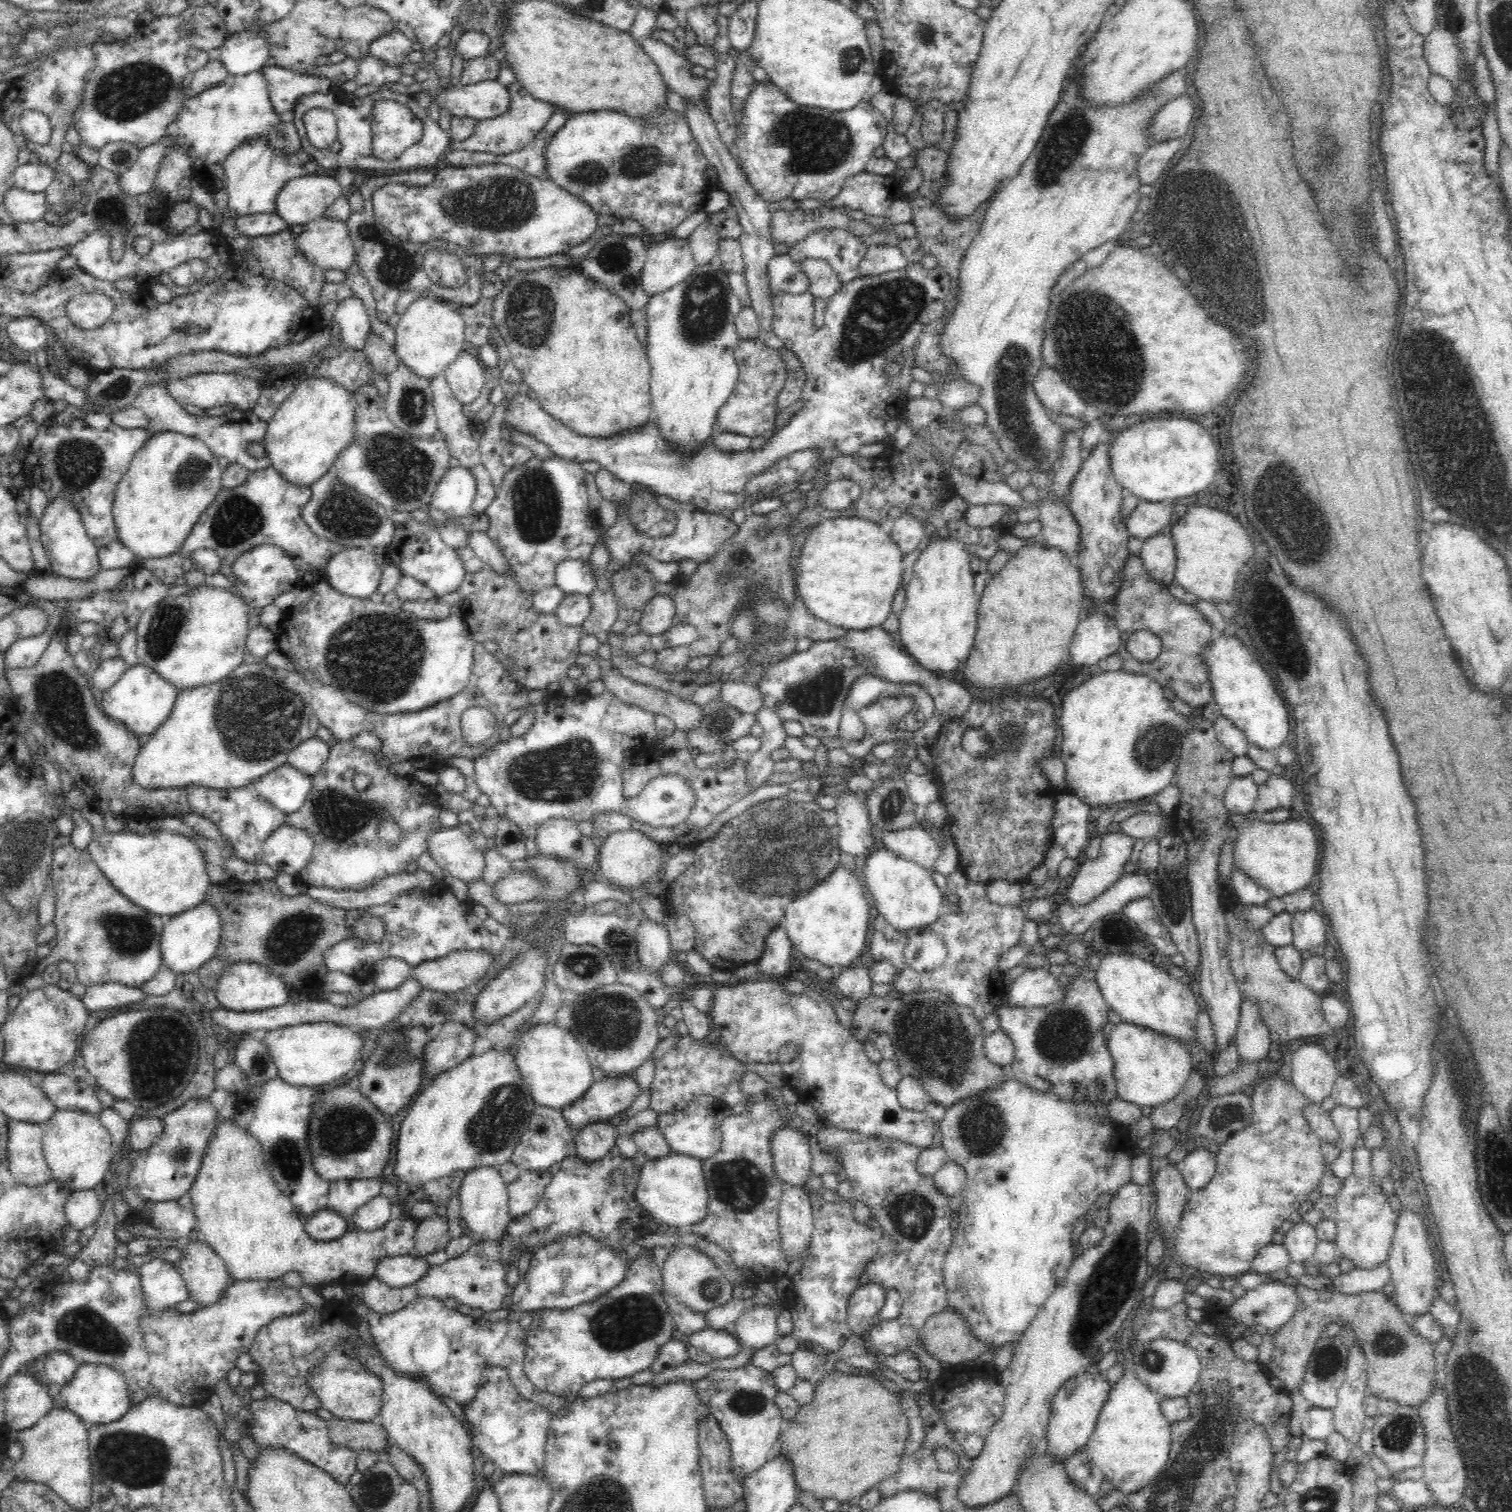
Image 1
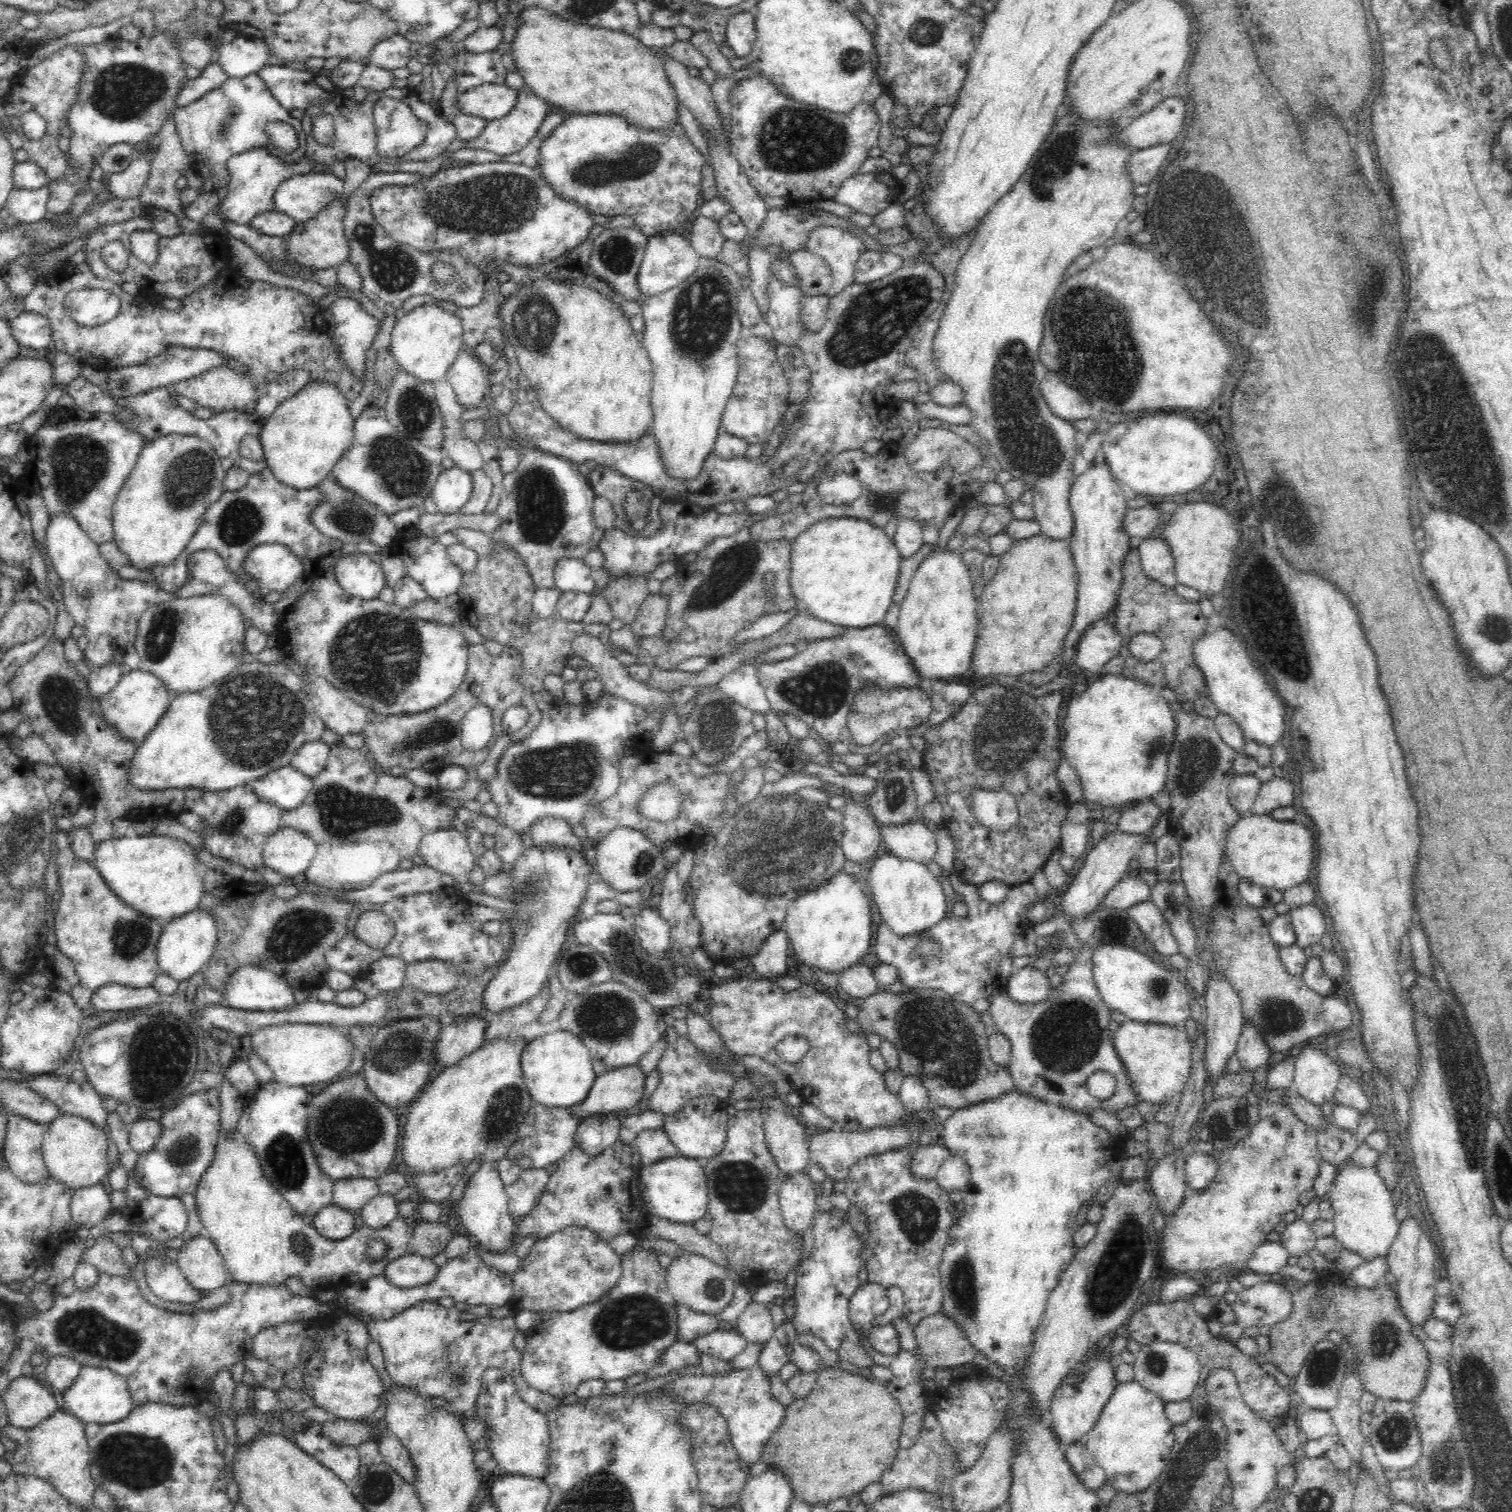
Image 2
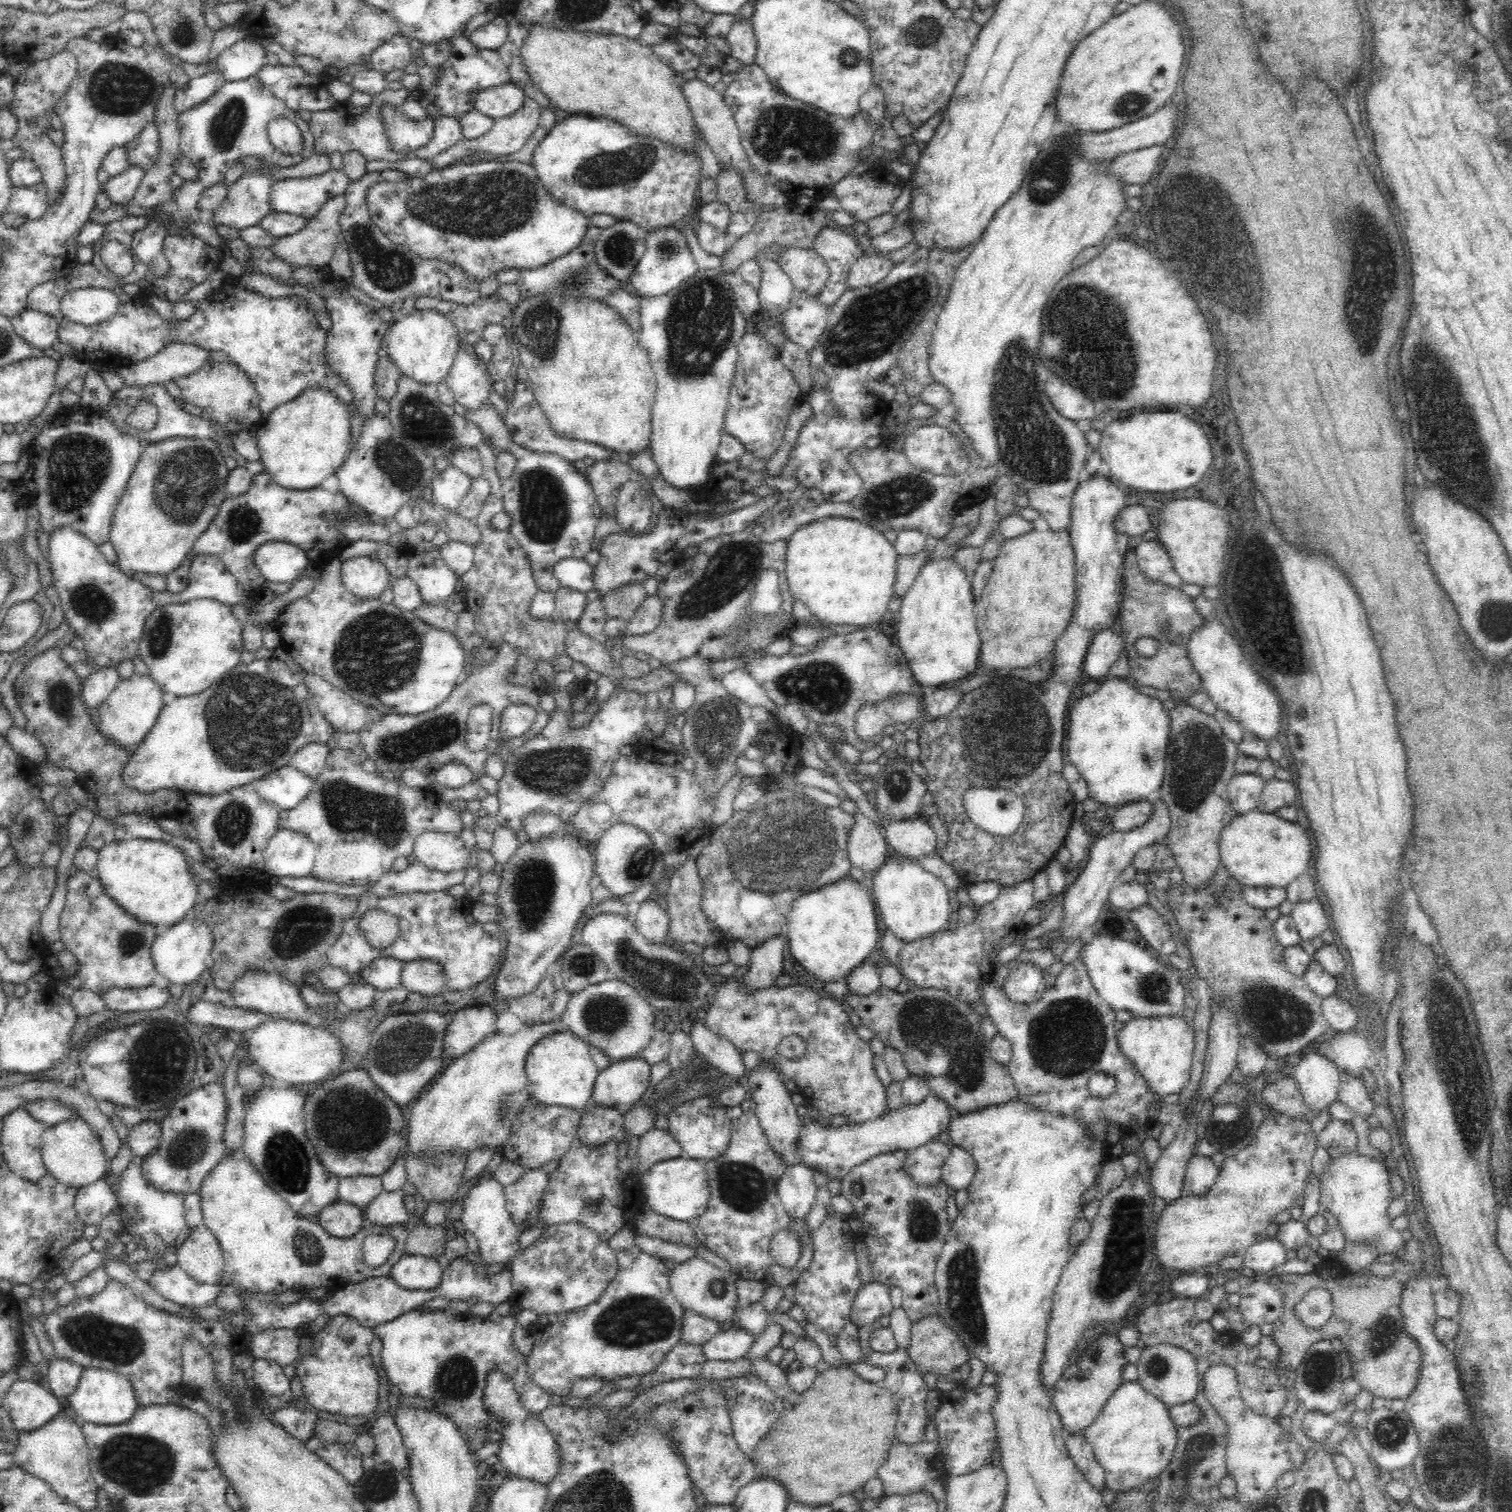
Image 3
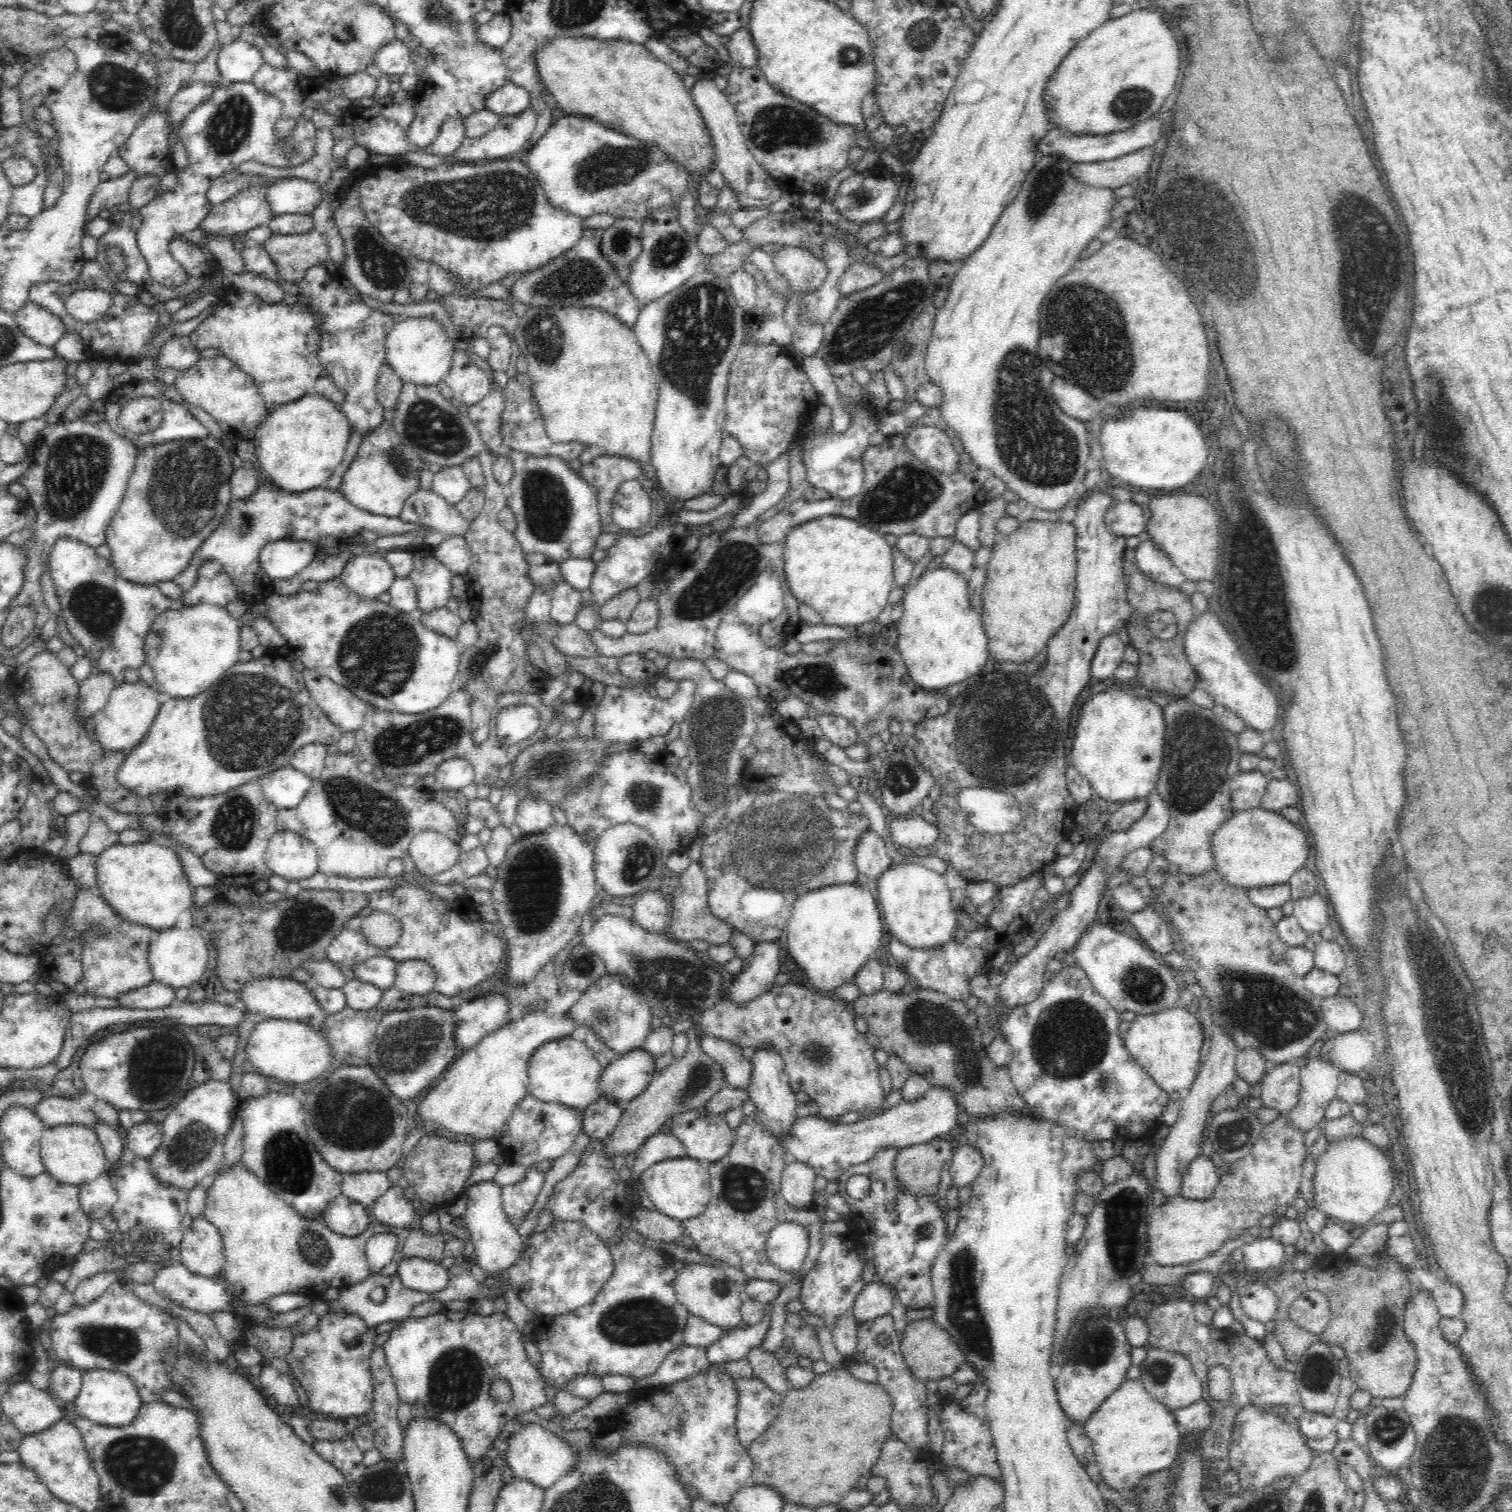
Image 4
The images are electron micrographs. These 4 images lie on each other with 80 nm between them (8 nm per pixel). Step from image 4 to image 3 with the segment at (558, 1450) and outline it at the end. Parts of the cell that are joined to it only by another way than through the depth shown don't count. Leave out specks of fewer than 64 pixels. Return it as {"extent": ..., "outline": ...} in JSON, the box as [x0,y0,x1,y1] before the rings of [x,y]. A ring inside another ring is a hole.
{"extent":[482,1370,559,1486],"outline":[[[490,1370],[490,1373],[486,1374],[482,1407],[495,1416],[495,1422],[502,1421],[504,1425],[502,1440],[499,1443],[500,1452],[498,1452],[499,1461],[504,1468],[510,1472],[510,1475],[547,1486],[558,1472],[559,1453],[556,1452],[555,1441],[551,1433],[547,1431],[541,1414],[528,1413],[525,1406],[522,1406],[510,1375],[496,1370]]]}

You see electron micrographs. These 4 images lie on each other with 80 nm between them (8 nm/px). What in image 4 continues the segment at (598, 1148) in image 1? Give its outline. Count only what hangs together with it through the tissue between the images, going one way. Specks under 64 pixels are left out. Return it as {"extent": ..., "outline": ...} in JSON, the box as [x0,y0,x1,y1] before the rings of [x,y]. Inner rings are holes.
{"extent":[582,1096,622,1141],"outline":[[[599,1096],[582,1110],[582,1133],[590,1141],[604,1141],[617,1128],[622,1113],[616,1102]]]}

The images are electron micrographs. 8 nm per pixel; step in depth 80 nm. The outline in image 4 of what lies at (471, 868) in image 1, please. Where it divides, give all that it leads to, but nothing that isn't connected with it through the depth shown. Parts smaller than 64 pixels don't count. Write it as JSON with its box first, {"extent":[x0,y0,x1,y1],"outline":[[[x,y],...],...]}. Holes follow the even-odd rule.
{"extent":[409,831,462,876],"outline":[[[422,831],[418,833],[409,844],[409,855],[416,864],[415,868],[424,876],[434,876],[434,874],[438,874],[438,872],[452,868],[452,866],[458,862],[462,852],[458,841],[454,841],[436,831]]]}

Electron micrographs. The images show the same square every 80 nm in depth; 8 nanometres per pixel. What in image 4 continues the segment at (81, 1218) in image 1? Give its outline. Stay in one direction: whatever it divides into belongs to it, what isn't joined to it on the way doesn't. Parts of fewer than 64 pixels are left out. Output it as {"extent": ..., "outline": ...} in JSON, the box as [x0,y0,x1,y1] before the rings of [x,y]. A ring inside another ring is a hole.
{"extent":[78,1172,118,1220],"outline":[[[109,1172],[102,1173],[96,1180],[79,1187],[78,1202],[89,1220],[100,1220],[111,1212],[118,1195]]]}

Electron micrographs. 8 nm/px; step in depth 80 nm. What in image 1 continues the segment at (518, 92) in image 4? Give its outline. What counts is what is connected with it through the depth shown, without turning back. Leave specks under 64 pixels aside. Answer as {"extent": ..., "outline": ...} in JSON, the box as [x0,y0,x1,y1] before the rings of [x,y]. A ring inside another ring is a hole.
{"extent":[428,80,508,120],"outline":[[[494,80],[474,82],[474,84],[447,85],[428,94],[430,102],[445,109],[451,117],[474,120],[492,119],[508,108],[508,91],[503,84]]]}

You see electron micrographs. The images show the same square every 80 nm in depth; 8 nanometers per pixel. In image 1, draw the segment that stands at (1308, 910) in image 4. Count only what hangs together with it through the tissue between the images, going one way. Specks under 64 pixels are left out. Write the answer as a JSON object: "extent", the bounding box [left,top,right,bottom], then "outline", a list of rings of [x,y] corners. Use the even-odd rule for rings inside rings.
{"extent":[1291,909,1326,953],"outline":[[[1314,909],[1295,912],[1291,922],[1291,929],[1293,932],[1292,946],[1300,953],[1310,951],[1326,943],[1326,923]]]}

